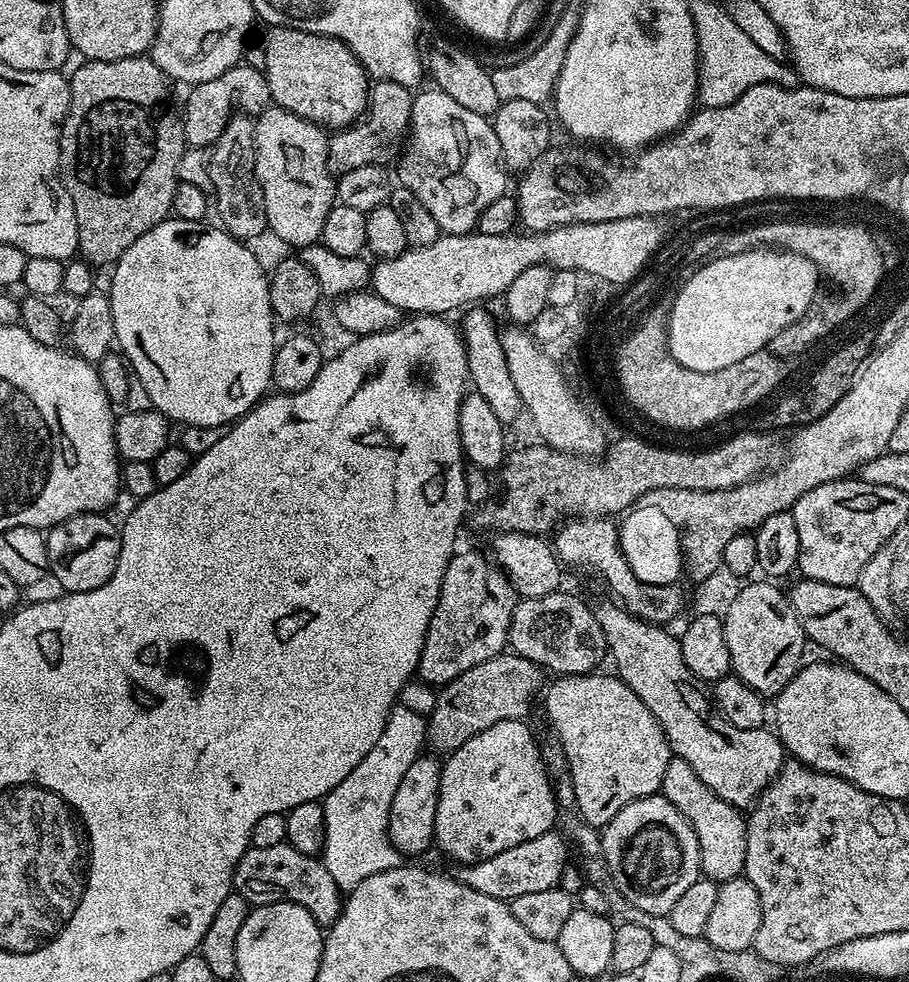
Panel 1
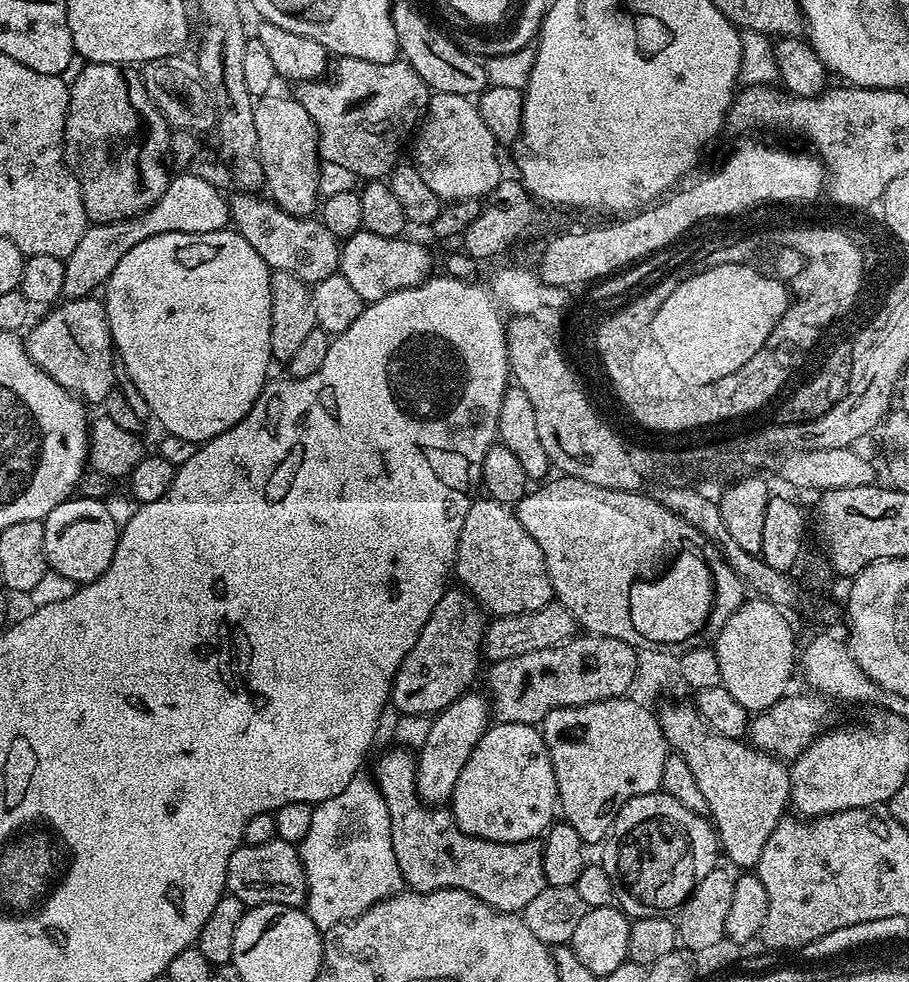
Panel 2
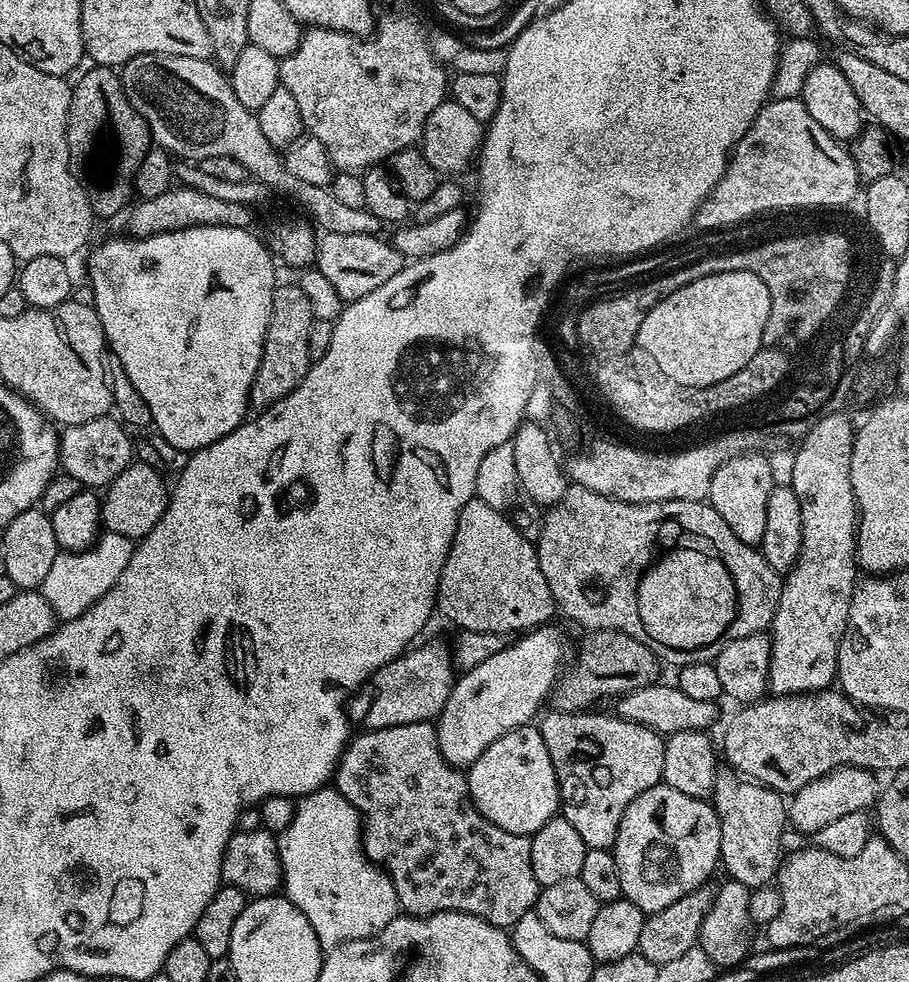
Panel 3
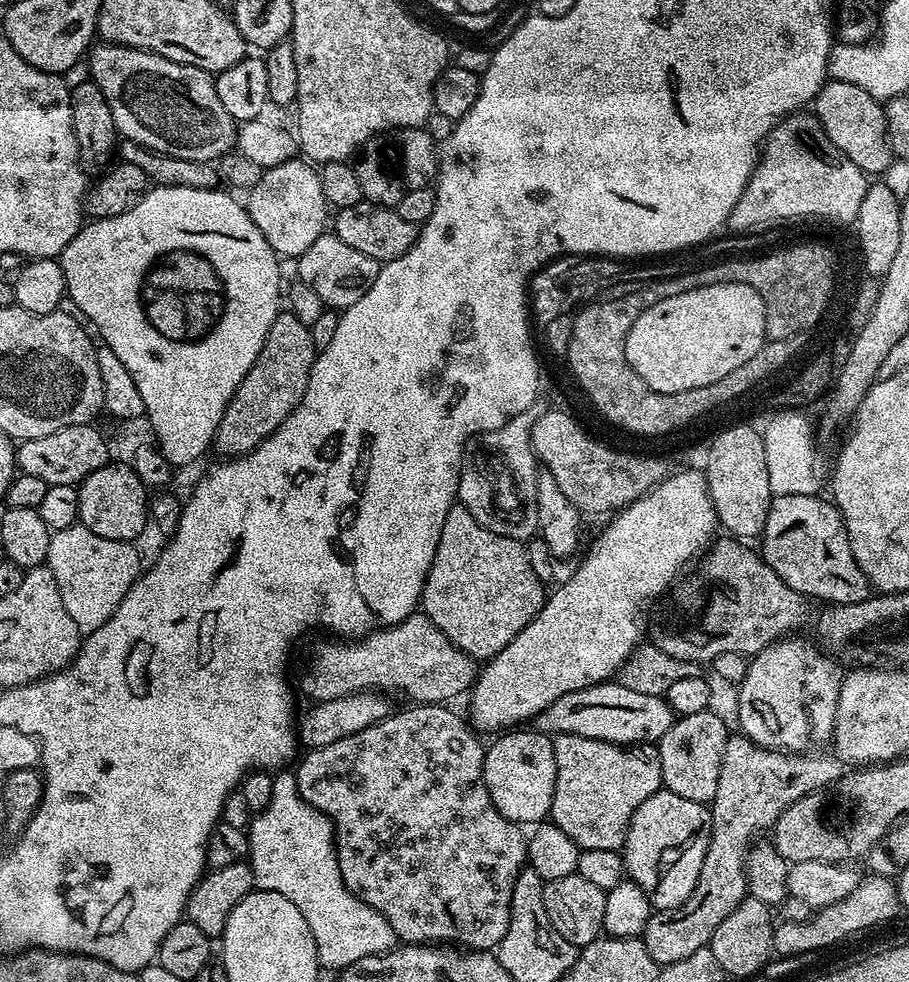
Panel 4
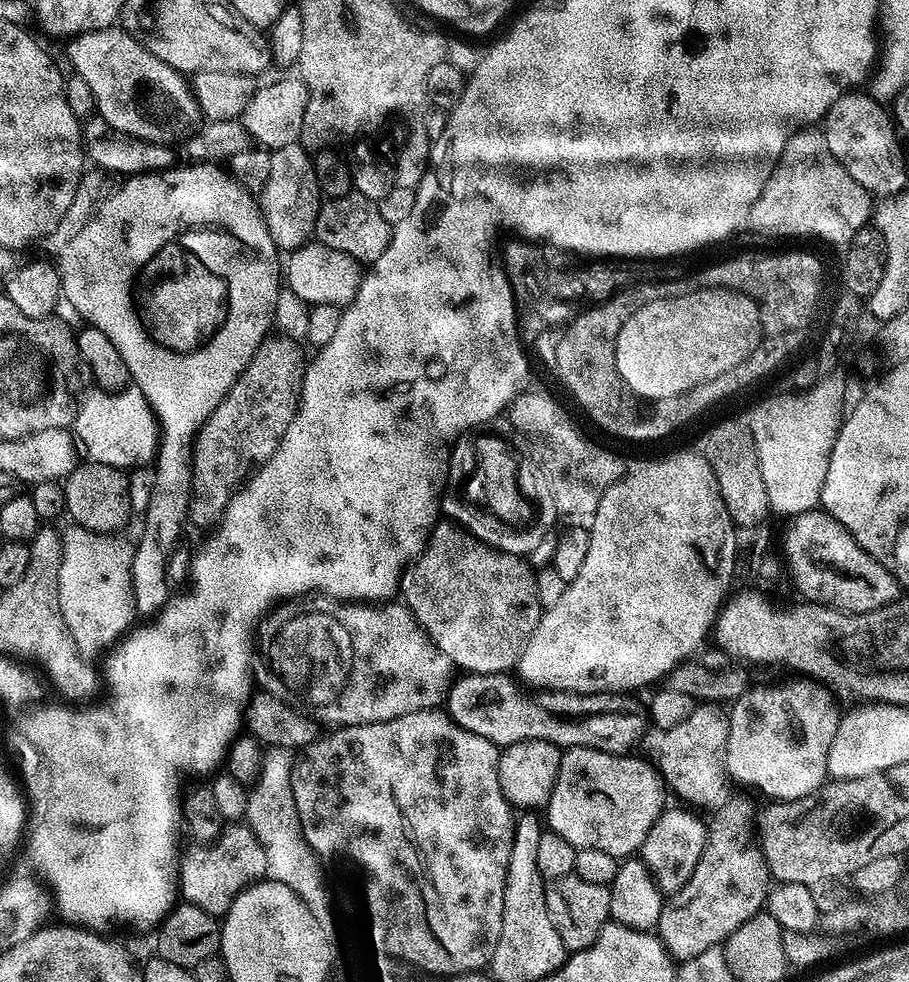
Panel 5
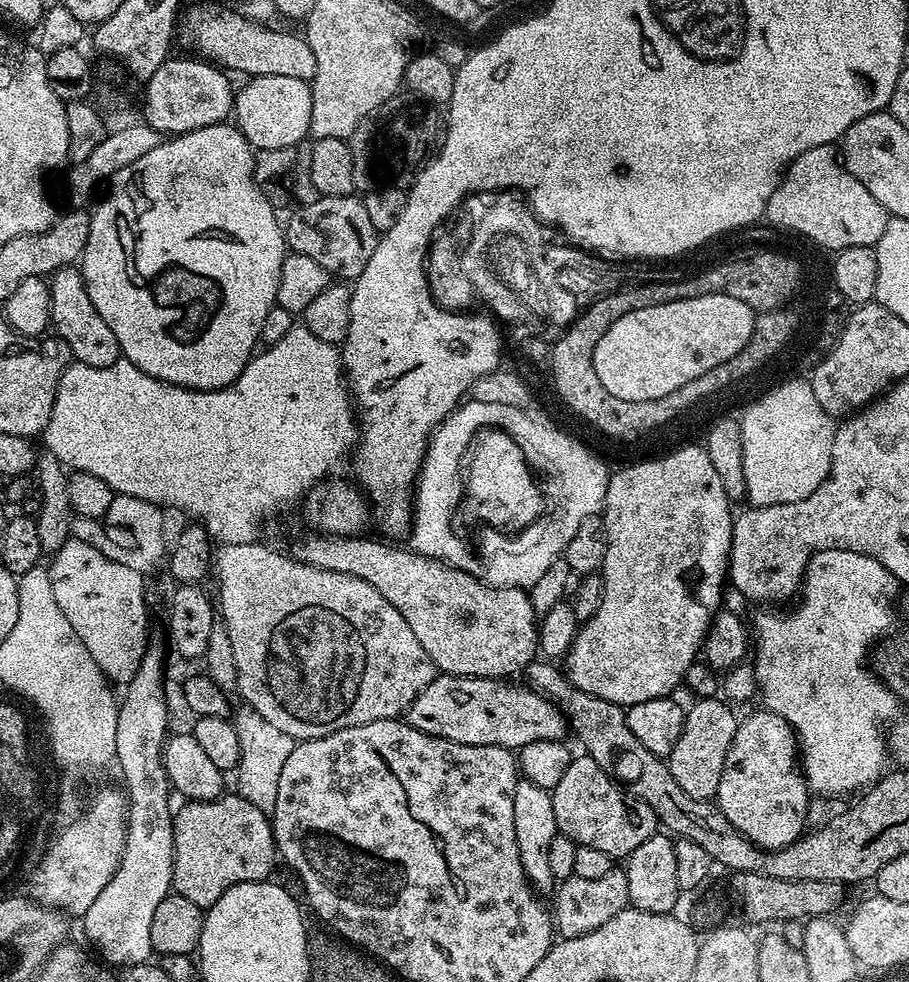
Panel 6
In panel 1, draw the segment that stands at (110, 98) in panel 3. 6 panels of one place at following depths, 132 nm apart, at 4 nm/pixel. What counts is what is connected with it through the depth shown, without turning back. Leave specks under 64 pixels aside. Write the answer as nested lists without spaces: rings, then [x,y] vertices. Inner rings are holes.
[[[147,55],[131,56],[121,60],[86,60],[85,64],[75,71],[70,83],[72,85],[72,106],[68,110],[68,117],[64,119],[64,125],[60,131],[60,178],[74,202],[74,214],[78,218],[79,255],[92,266],[97,266],[97,264],[112,266],[126,249],[134,246],[134,242],[138,242],[138,238],[142,238],[142,234],[146,234],[146,230],[154,230],[154,226],[169,219],[170,213],[173,211],[178,185],[176,175],[178,162],[186,147],[184,122],[177,105],[175,108],[171,98],[168,97],[169,81],[160,71],[158,65]]]

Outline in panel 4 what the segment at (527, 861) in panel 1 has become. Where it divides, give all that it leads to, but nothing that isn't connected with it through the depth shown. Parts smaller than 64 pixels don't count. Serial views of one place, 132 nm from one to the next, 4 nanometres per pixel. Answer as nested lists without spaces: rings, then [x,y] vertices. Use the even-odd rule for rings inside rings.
[[[413,703],[412,708],[404,708],[401,712],[393,711],[386,719],[377,724],[371,724],[366,730],[358,730],[358,734],[350,734],[350,738],[338,738],[338,742],[330,742],[330,746],[322,746],[321,748],[313,748],[305,751],[303,754],[304,761],[294,768],[296,774],[296,791],[299,792],[303,800],[310,806],[314,806],[322,814],[326,814],[328,819],[332,821],[333,828],[336,829],[336,857],[338,858],[338,866],[342,870],[342,878],[346,882],[346,886],[359,900],[366,902],[370,906],[374,906],[376,910],[384,915],[386,920],[390,922],[390,926],[394,930],[397,938],[404,944],[431,944],[433,946],[463,946],[468,950],[492,950],[502,942],[502,938],[506,934],[506,930],[510,926],[510,898],[514,894],[514,884],[518,882],[518,874],[526,866],[528,858],[528,836],[525,829],[521,825],[516,824],[513,820],[508,820],[502,814],[498,814],[498,810],[494,806],[494,802],[490,798],[490,790],[486,790],[486,782],[484,781],[484,754],[485,745],[480,745],[481,737],[470,727],[469,721],[463,715],[460,716],[456,712],[451,712],[451,707],[444,704],[417,704]]]

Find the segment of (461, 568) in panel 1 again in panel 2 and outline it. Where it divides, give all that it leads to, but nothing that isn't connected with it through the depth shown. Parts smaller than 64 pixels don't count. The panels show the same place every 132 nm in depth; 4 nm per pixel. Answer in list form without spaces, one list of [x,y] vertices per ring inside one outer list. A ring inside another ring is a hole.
[[[452,586],[444,591],[442,598],[438,598],[438,606],[434,606],[434,614],[426,618],[426,626],[422,626],[418,642],[414,642],[410,654],[402,658],[396,676],[392,679],[391,707],[396,707],[397,713],[406,716],[431,717],[469,691],[473,687],[472,679],[476,676],[476,667],[482,664],[485,627],[486,613],[470,593],[459,586]]]

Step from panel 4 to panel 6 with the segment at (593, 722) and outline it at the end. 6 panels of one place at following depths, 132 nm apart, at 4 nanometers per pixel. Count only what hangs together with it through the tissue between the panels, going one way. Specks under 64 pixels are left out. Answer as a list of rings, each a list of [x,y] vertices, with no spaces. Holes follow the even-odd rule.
[[[437,675],[436,680],[430,682],[430,686],[426,686],[426,690],[418,694],[418,698],[414,698],[406,713],[407,723],[413,724],[415,728],[431,736],[445,736],[447,740],[474,746],[485,744],[518,750],[530,742],[564,740],[569,735],[570,725],[560,707],[541,692],[537,692],[535,688],[525,686],[523,683],[522,685],[512,683],[516,682],[509,682],[504,678]]]

